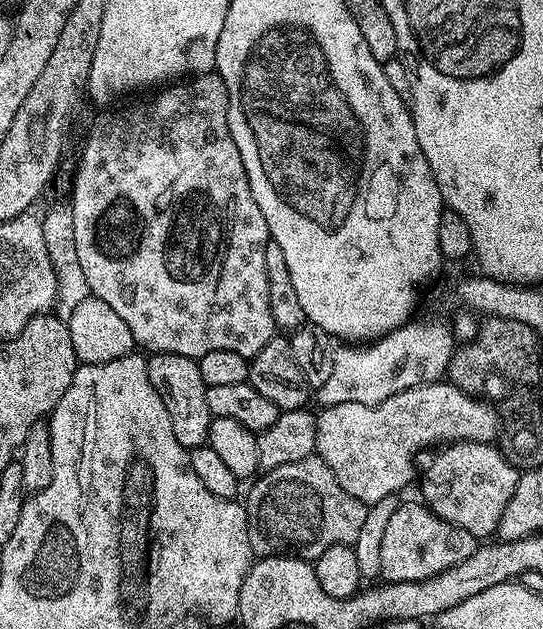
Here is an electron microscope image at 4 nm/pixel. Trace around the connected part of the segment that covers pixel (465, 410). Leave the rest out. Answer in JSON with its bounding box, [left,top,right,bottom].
[315,381,501,505]

